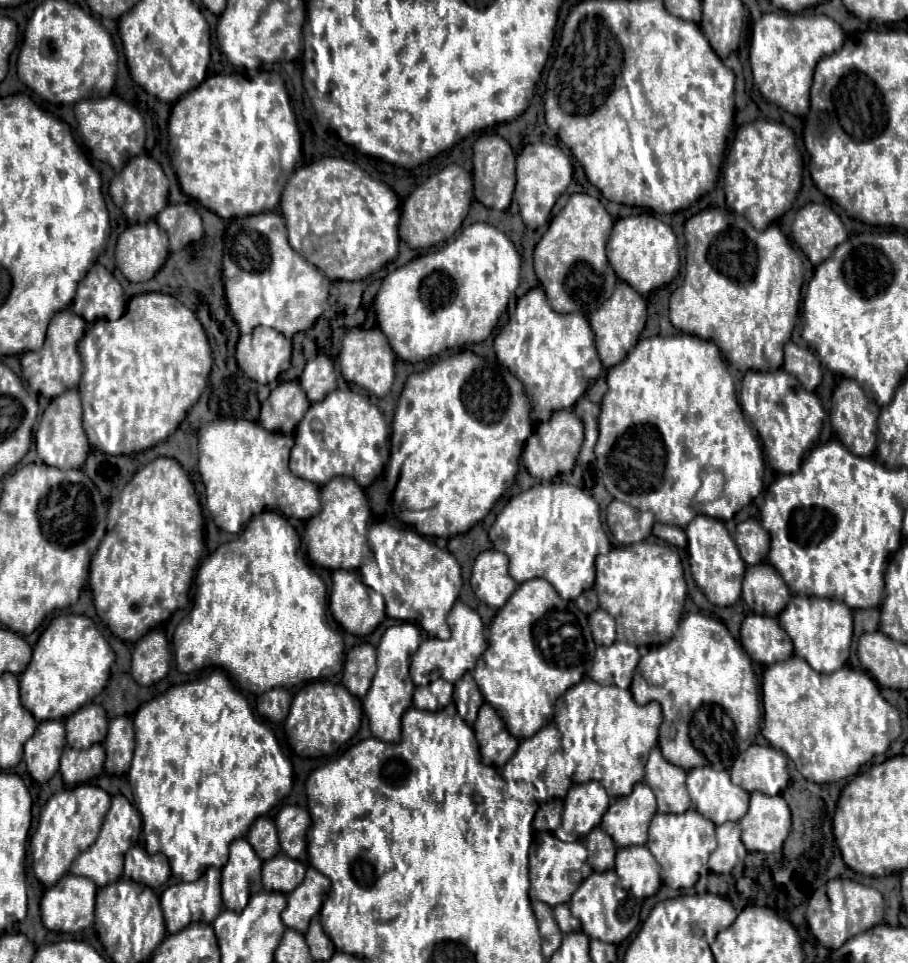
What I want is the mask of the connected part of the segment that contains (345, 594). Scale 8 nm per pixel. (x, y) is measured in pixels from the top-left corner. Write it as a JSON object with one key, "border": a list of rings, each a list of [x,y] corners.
{"border":[[[335,570],[332,573],[328,607],[334,620],[350,634],[368,636],[386,618],[384,598],[360,580],[358,572]]]}

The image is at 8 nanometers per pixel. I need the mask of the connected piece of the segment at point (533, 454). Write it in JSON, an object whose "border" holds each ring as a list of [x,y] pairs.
{"border":[[[556,410],[550,420],[538,423],[527,439],[522,453],[522,463],[526,470],[540,480],[550,480],[558,474],[566,474],[574,468],[580,446],[584,442],[584,426],[572,410]]]}

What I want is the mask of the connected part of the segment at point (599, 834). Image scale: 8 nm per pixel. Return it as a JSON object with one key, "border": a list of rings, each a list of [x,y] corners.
{"border":[[[594,828],[586,836],[584,844],[588,848],[588,864],[596,872],[604,872],[604,870],[612,870],[614,868],[616,844],[612,842],[612,838],[602,828]]]}

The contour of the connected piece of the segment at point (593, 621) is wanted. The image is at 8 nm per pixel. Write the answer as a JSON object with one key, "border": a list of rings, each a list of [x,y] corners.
{"border":[[[604,610],[592,612],[588,618],[588,624],[592,628],[592,636],[594,636],[594,642],[598,646],[608,646],[614,642],[614,638],[616,638],[614,620]]]}

